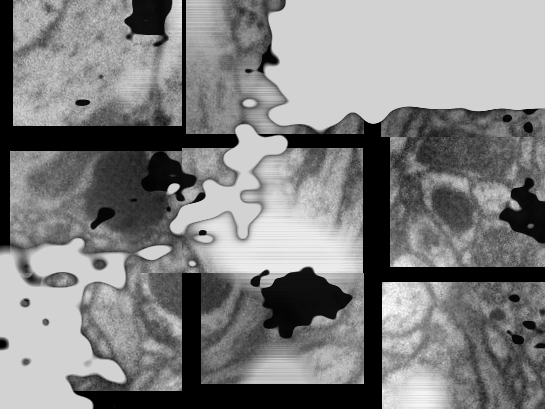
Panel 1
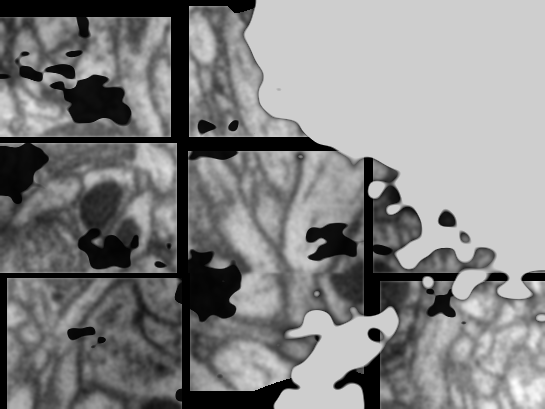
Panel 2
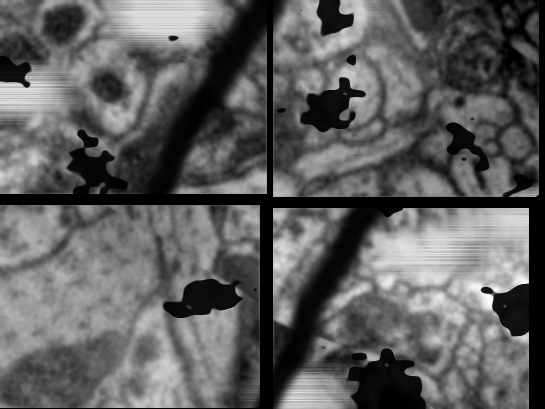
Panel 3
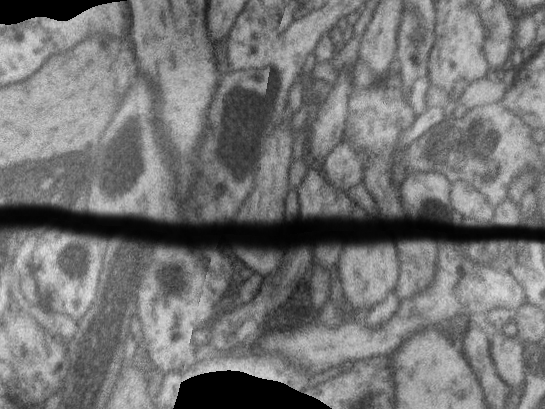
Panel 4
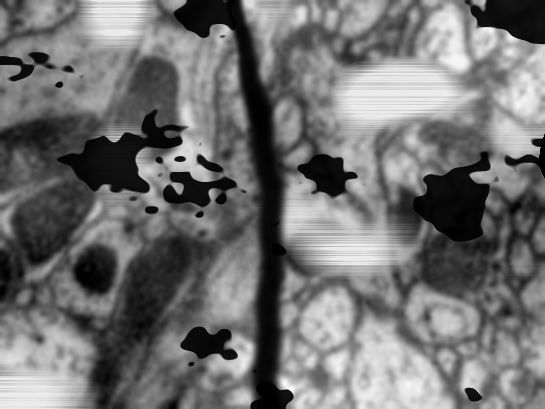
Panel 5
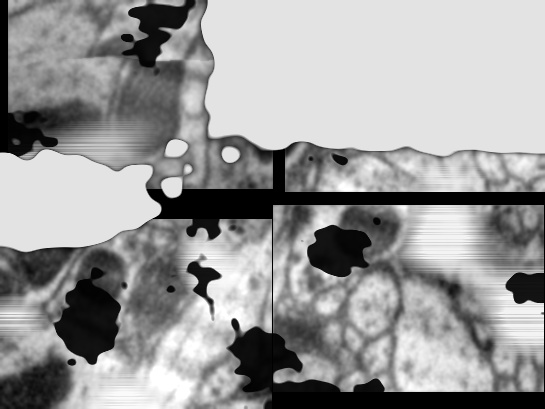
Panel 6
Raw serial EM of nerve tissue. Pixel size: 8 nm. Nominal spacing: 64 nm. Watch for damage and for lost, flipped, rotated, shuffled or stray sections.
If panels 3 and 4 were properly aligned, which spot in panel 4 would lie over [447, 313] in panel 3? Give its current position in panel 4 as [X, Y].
[503, 132]

